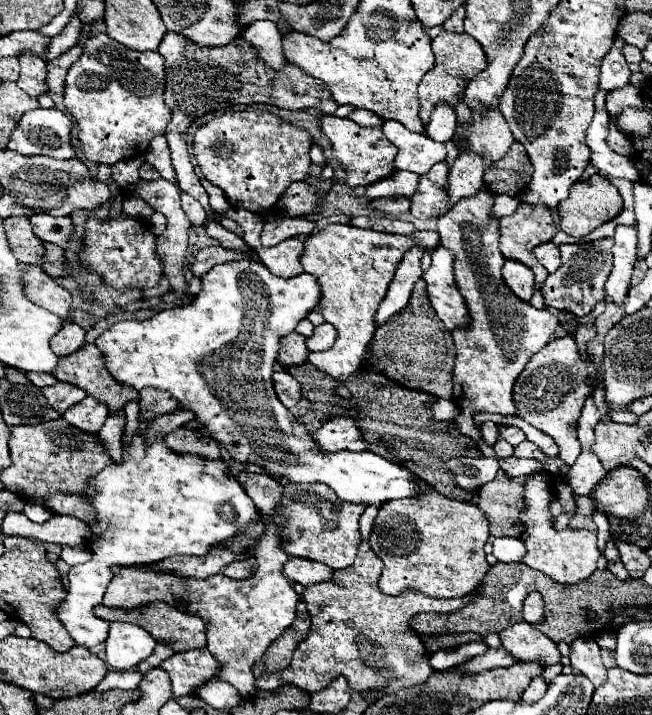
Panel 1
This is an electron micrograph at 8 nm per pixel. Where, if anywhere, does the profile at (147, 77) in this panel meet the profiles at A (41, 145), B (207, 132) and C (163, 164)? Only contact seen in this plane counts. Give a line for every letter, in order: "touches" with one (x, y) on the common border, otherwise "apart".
A: touches (69, 116)
B: apart
C: touches (150, 141)

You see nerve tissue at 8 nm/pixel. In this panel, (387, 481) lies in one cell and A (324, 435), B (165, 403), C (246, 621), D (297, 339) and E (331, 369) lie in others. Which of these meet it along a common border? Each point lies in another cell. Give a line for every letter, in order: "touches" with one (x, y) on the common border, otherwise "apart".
A: touches (323, 448)
B: touches (162, 390)
C: touches (276, 478)
D: touches (279, 345)
E: touches (318, 286)

